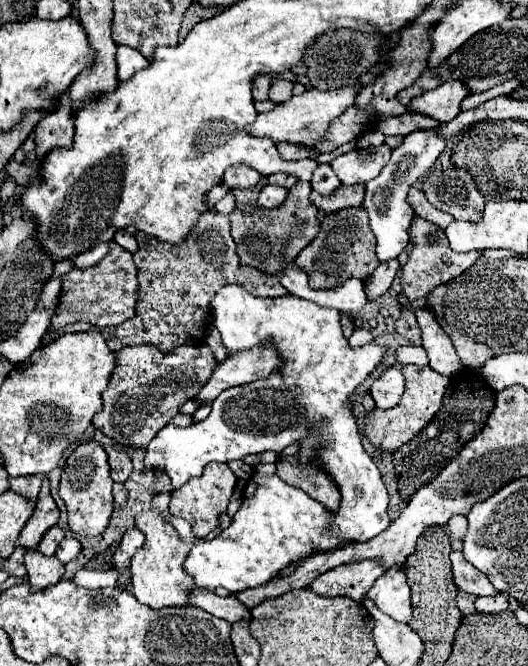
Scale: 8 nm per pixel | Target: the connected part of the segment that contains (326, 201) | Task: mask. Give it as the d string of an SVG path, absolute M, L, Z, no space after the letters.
M361 184L357 186L339 186L331 196L323 196L319 192L311 192L311 202L315 204L317 210L323 212L335 212L343 210L349 206L359 206L363 202L363 192L365 188Z

